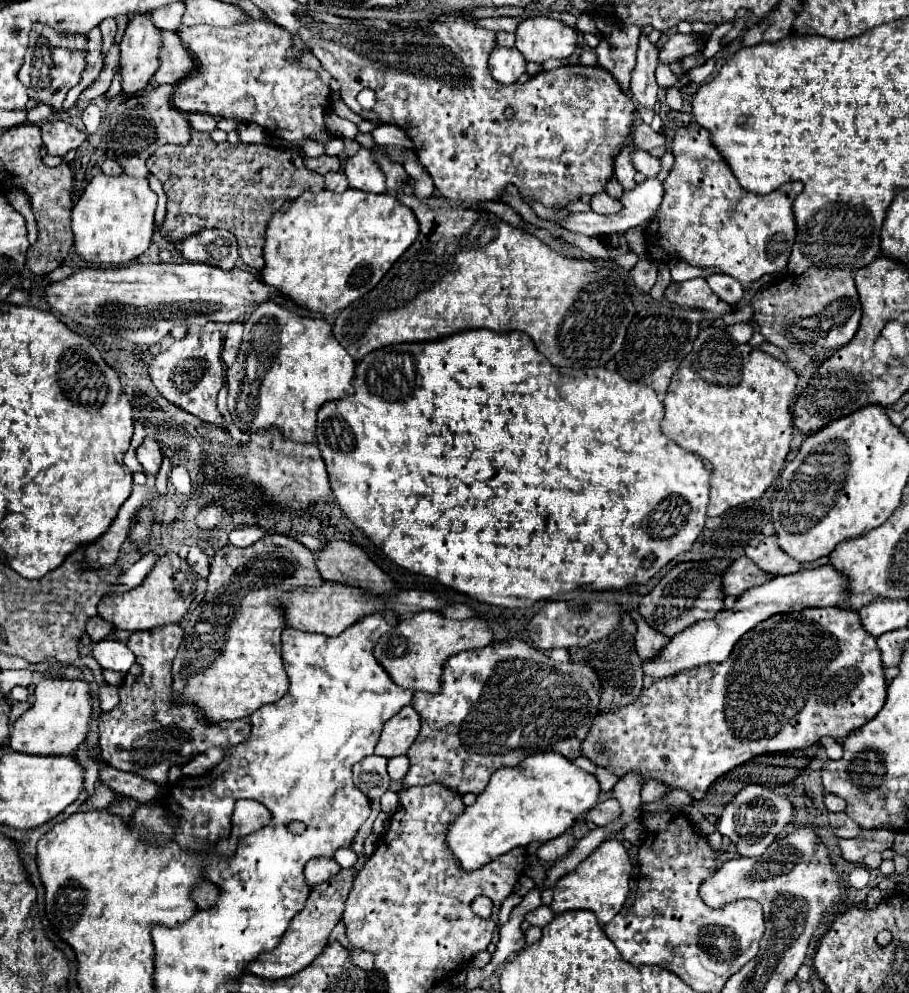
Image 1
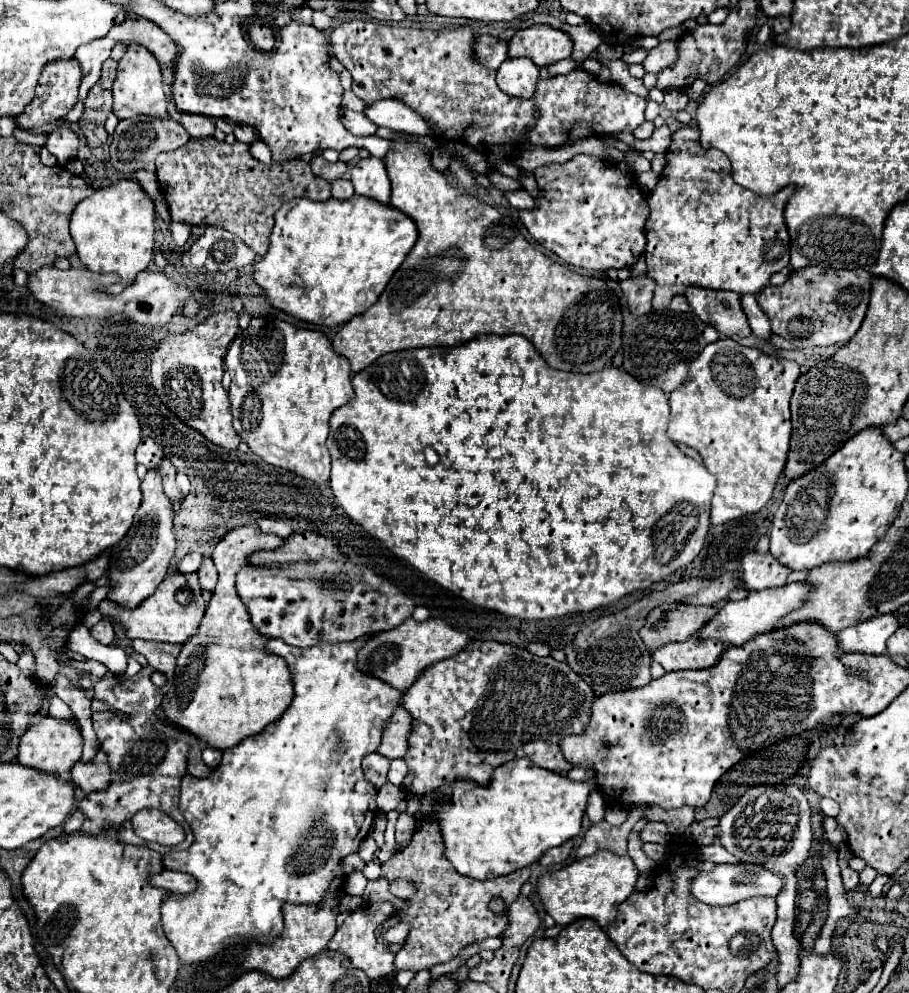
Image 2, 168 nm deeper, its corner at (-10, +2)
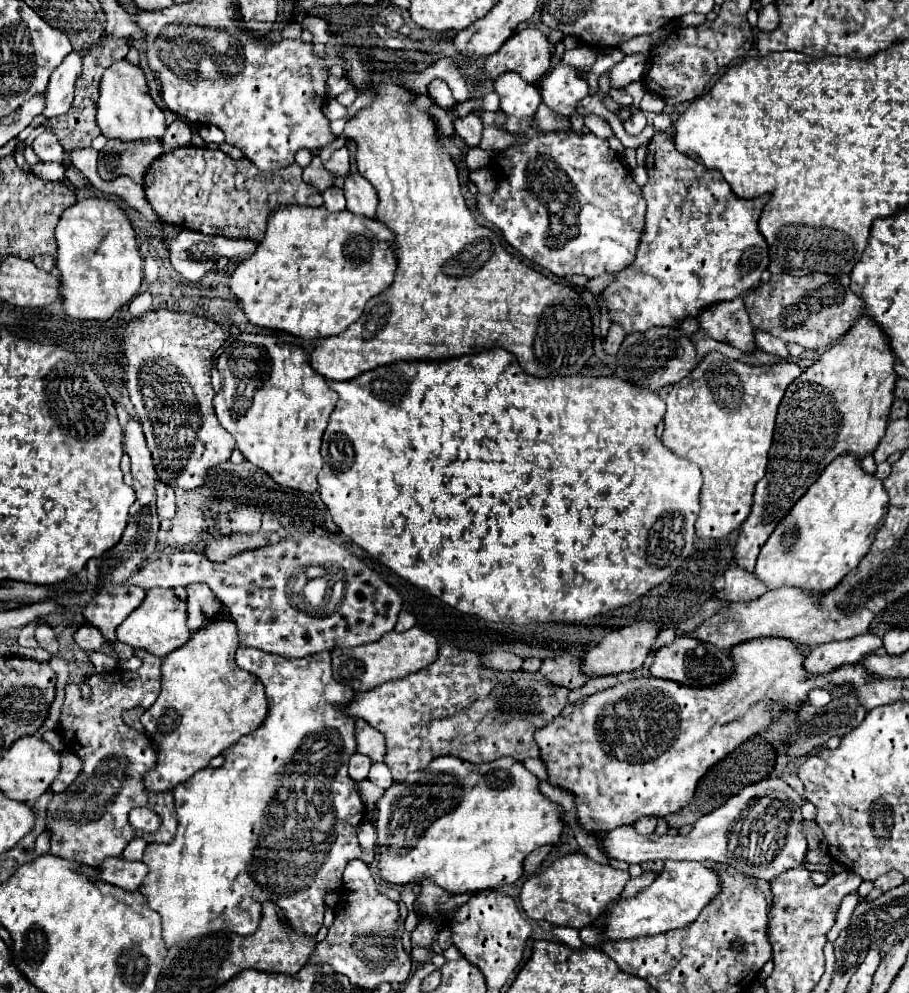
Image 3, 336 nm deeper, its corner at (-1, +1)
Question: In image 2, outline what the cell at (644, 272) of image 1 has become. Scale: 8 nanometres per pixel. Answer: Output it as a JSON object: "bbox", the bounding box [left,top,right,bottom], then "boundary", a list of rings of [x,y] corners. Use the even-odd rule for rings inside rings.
{"bbox":[620,277,656,317],"boundary":[[[634,277],[634,279],[626,279],[626,281],[620,283],[620,289],[626,297],[628,311],[634,317],[640,317],[640,315],[650,311],[650,301],[652,301],[654,287],[656,287],[656,283],[648,277]]]}

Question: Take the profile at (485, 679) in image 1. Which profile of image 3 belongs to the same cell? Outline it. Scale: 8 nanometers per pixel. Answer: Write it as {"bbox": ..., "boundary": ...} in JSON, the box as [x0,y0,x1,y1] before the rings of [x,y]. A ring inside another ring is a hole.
{"bbox":[347,644,569,782],"boundary":[[[440,644],[439,658],[419,672],[411,672],[405,678],[391,680],[363,694],[355,694],[355,700],[347,706],[347,714],[367,720],[377,728],[387,742],[385,764],[389,766],[393,780],[401,782],[411,772],[425,770],[439,756],[457,756],[461,760],[483,764],[509,756],[519,762],[527,758],[539,758],[539,746],[533,734],[551,724],[563,708],[569,704],[569,688],[545,680],[539,672],[501,672],[483,664],[481,654],[471,650],[459,650],[450,644]]]}

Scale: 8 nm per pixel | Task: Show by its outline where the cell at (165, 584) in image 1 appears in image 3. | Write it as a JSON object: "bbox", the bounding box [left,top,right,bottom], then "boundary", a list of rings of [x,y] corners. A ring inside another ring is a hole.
{"bbox":[117,588,191,658],"boundary":[[[153,588],[147,592],[143,604],[135,608],[123,624],[117,628],[117,640],[129,644],[131,648],[145,648],[147,652],[163,658],[175,648],[183,646],[189,640],[191,632],[187,628],[187,602],[175,596],[171,588]]]}

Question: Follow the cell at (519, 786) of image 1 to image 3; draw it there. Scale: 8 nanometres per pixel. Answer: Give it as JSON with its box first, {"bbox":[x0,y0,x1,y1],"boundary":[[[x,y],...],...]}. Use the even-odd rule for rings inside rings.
{"bbox":[373,756,565,894],"boundary":[[[441,756],[439,760],[433,760],[427,770],[415,772],[415,774],[407,776],[407,780],[395,782],[391,788],[387,788],[383,798],[373,808],[373,814],[375,814],[375,820],[377,820],[377,852],[381,854],[381,878],[385,882],[389,882],[389,884],[417,884],[423,878],[429,878],[435,884],[439,884],[441,888],[447,888],[449,892],[455,892],[455,894],[463,894],[463,892],[469,892],[469,890],[487,890],[487,888],[499,888],[499,886],[505,886],[505,884],[513,884],[523,874],[525,856],[529,856],[535,848],[559,842],[563,826],[565,826],[565,822],[561,818],[561,812],[563,812],[561,804],[557,804],[551,798],[547,798],[545,794],[541,794],[539,778],[535,774],[531,774],[517,760],[499,758],[499,760],[487,762],[487,764],[467,764],[465,760],[459,760],[455,756]]]}

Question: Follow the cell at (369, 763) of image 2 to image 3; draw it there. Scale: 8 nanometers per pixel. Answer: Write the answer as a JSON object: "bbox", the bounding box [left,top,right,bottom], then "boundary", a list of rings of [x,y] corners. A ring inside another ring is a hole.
{"bbox":[349,754,371,782],"boundary":[[[353,754],[351,760],[349,760],[349,776],[355,780],[355,782],[363,782],[369,774],[369,768],[371,768],[371,758],[369,756],[363,756],[363,754]]]}

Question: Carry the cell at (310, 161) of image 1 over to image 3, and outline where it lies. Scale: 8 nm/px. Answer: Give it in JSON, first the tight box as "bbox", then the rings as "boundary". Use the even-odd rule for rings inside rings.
{"bbox":[303,154,335,192],"boundary":[[[315,154],[311,164],[307,168],[303,168],[303,180],[311,186],[315,186],[319,192],[327,190],[329,186],[335,184],[335,176],[323,166],[323,162],[319,160],[319,156]]]}

